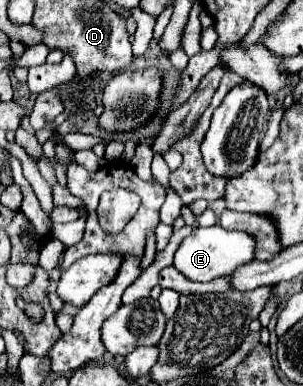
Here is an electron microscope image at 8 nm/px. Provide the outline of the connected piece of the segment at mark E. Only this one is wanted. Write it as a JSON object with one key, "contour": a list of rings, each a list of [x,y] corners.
{"contour":[[[219,224],[209,226],[209,228],[195,228],[191,236],[187,236],[179,250],[175,252],[175,268],[185,274],[189,280],[195,282],[209,282],[219,276],[231,274],[237,266],[249,264],[255,260],[255,248],[257,240],[243,232],[243,230],[225,230]]]}

